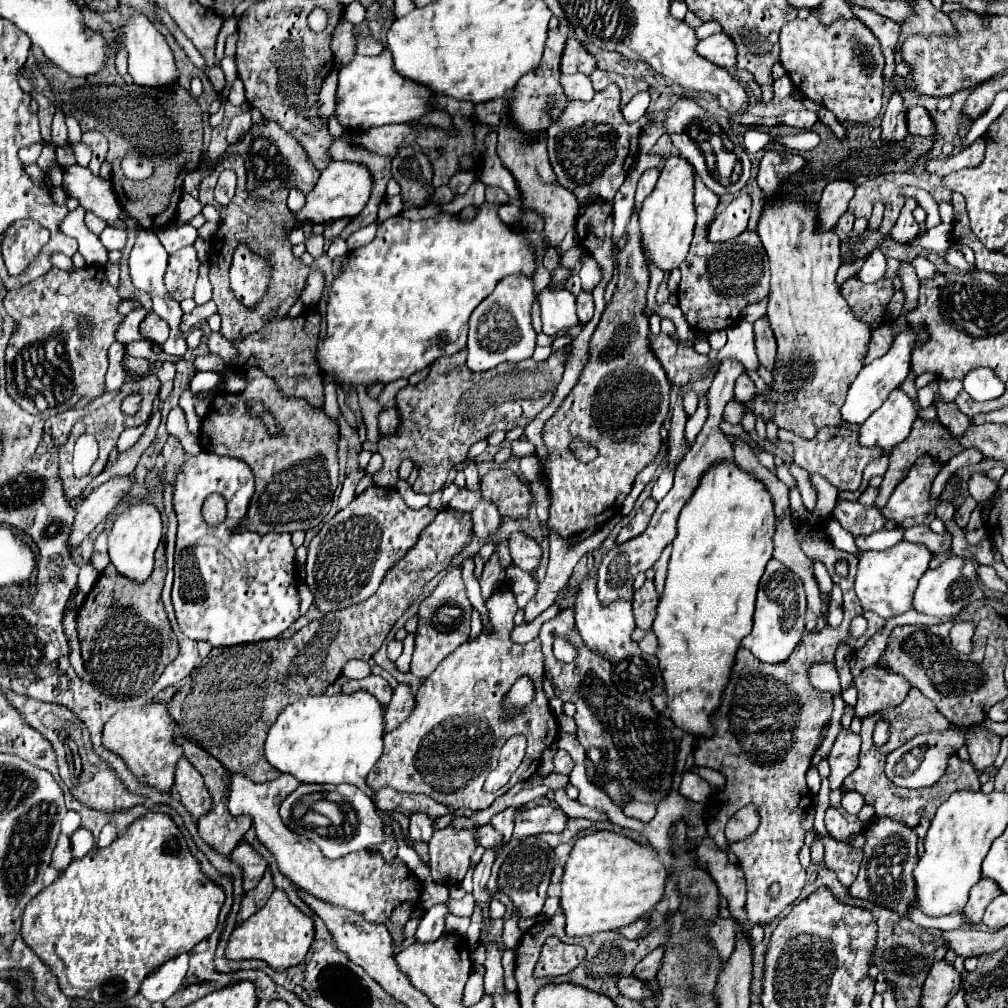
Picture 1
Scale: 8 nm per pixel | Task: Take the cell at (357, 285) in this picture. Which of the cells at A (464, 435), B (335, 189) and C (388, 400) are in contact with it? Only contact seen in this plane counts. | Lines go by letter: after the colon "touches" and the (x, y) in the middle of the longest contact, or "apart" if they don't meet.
A: touches (447, 355)
B: apart
C: touches (395, 380)

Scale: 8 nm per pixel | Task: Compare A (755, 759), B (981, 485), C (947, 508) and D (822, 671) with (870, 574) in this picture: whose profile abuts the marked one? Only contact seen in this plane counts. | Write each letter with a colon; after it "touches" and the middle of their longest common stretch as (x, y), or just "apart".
A: touches (857, 597)
B: apart
C: apart
D: apart

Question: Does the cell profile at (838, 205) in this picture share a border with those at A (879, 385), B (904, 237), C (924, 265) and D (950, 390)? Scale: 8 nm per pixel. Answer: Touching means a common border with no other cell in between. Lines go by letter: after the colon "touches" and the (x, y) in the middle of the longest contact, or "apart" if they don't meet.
A: apart
B: apart
C: apart
D: apart

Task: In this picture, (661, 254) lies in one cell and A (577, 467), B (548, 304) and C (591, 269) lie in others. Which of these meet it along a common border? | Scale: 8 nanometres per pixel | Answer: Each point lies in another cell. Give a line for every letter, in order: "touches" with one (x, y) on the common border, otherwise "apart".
A: touches (640, 240)
B: apart
C: apart

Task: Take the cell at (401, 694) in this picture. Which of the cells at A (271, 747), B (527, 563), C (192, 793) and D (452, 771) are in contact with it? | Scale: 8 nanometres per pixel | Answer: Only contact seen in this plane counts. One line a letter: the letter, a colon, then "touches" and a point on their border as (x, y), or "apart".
A: touches (384, 720)
B: apart
C: apart
D: touches (405, 719)

